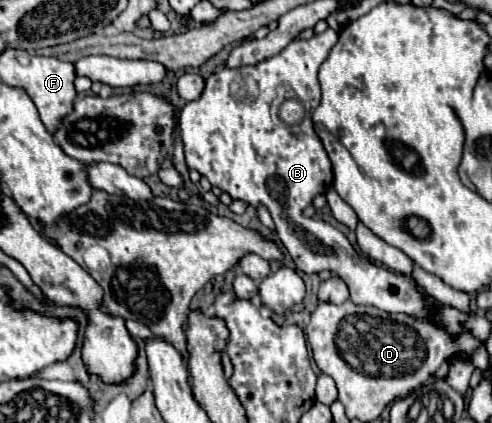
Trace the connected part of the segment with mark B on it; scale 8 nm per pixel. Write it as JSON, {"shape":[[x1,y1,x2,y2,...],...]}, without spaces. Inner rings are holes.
{"shape":[[326,29,324,33,320,33,312,39,294,39,284,51,280,51,278,55,274,55,262,63,246,65,240,69,226,67,226,69,210,75,206,79,206,89,204,89,202,97,186,103,180,111,178,127,180,127,180,137,184,143,186,167,204,175,214,187,228,193,232,199,242,199,242,201,250,203,252,207,258,207,260,203,266,205,272,213,278,239,282,241,282,245,286,247,288,255,294,259,294,263,300,271,304,271,308,275,320,273,320,271,330,271,348,285,350,299,356,305,372,305,386,313,406,313,406,315,414,317,416,321,434,321,434,323,438,323,440,329,448,331,450,335,460,335,466,331,464,323,470,317,468,313,462,313,450,305,446,307,442,303,436,311,432,311,432,307,426,305,422,293,418,291,414,277,394,273,382,265,372,263,368,257,360,255,352,247,352,243,346,239,346,235,340,233,336,227,326,225,322,221,306,219,302,215,302,209,306,205,310,205,318,193,326,193,332,187,332,165,330,165,326,149,322,147,320,137,314,131,312,111,320,103,318,69,324,63,324,59,328,57,330,49,336,45,336,41,338,41,338,33,334,29],[286,99,298,99,306,109,306,115,298,125,286,125,278,117,280,105]]}

